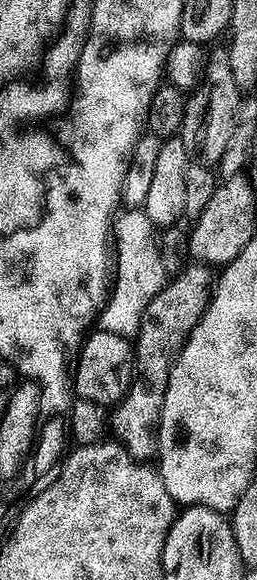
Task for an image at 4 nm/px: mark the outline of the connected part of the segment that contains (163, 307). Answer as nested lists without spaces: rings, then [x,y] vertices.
[[[190,262],[181,268],[166,282],[163,290],[155,293],[151,305],[143,313],[143,321],[139,325],[135,336],[135,374],[129,390],[125,392],[125,398],[116,404],[111,411],[111,435],[116,442],[125,448],[132,459],[138,461],[149,461],[157,455],[157,426],[161,423],[161,406],[167,393],[169,374],[177,354],[183,349],[191,329],[199,321],[199,317],[205,312],[205,306],[209,303],[211,288],[215,282],[214,276],[209,276],[210,268],[204,263]]]

